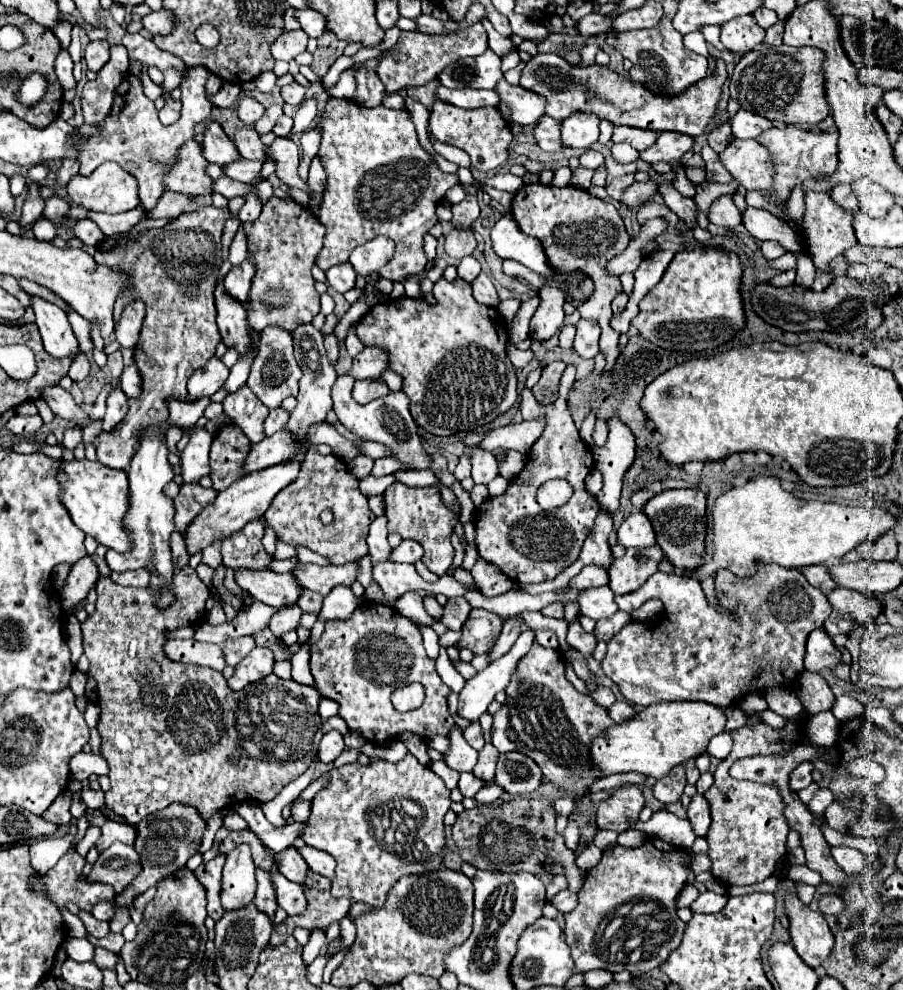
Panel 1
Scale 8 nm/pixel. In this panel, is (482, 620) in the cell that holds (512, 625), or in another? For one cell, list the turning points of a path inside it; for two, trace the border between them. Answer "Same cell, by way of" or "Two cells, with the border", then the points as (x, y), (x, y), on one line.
Two cells, with the border (488, 654), (489, 651), (491, 651), (491, 649), (493, 648), (493, 645), (495, 645), (495, 643), (498, 641), (504, 622)

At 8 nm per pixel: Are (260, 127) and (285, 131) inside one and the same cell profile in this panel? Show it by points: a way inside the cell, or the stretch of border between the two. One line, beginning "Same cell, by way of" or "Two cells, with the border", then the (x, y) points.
Two cells, with the border (272, 131), (273, 127), (275, 126), (275, 123), (277, 122), (277, 119), (281, 115), (284, 115)

